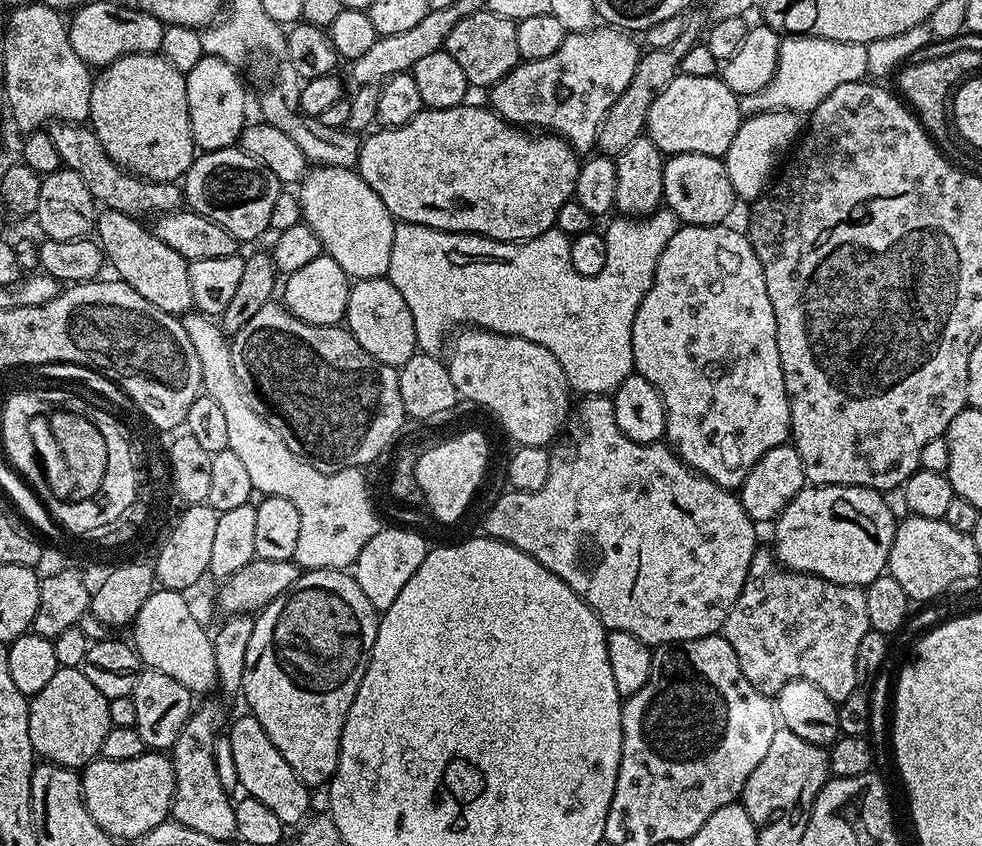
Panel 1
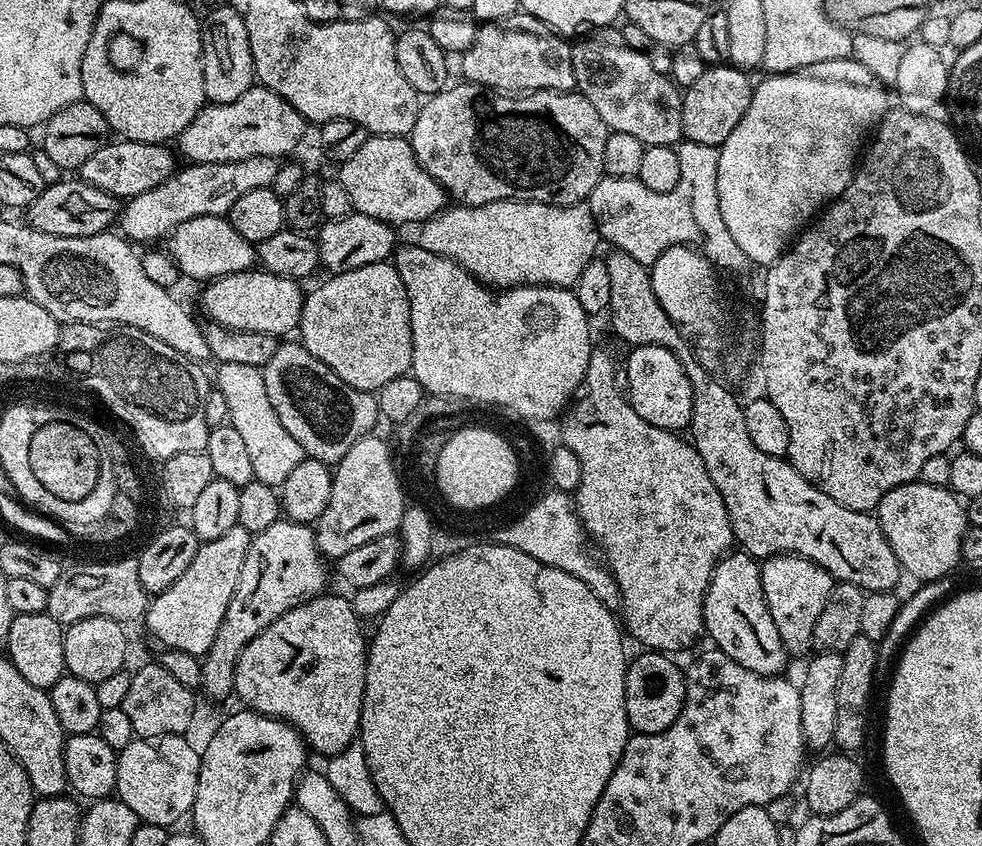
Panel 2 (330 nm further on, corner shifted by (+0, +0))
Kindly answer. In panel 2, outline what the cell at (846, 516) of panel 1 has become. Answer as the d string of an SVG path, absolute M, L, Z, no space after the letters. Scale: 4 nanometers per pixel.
M785 554L767 557L760 564L760 577L764 601L770 610L770 618L774 618L778 638L782 638L784 651L792 658L802 655L806 650L809 651L812 648L814 626L834 587L832 575L822 566L806 558Z

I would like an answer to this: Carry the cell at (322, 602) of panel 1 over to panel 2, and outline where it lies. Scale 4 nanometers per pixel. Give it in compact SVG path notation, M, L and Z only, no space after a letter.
M321 594L315 596L312 600L305 600L296 608L292 608L286 614L282 614L274 622L270 622L270 626L266 626L266 630L262 630L258 634L258 638L254 638L242 650L242 654L236 660L236 683L234 685L235 695L240 695L241 705L247 706L253 712L260 712L264 716L272 716L276 720L285 720L292 727L298 729L300 735L304 737L305 745L313 753L321 752L324 758L338 754L342 750L346 750L357 739L360 731L360 711L362 710L362 702L364 701L364 683L366 682L366 666L368 665L368 644L366 643L366 632L360 629L362 624L361 617L356 615L356 611L352 608L351 599L345 596L328 596L329 594Z

